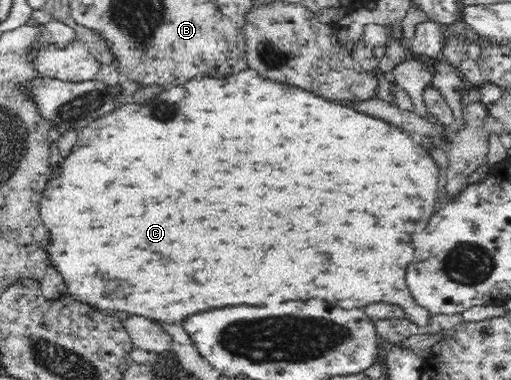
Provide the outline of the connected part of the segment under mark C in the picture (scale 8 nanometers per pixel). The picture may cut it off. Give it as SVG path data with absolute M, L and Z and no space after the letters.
M246 69L236 75L231 75L231 78L227 78L227 80L217 80L216 78L197 80L193 78L184 85L173 87L173 90L165 90L161 96L155 96L155 98L147 100L145 104L135 106L135 104L131 104L131 101L122 104L119 110L92 120L78 131L79 136L77 136L75 146L63 156L63 160L59 160L57 164L51 166L51 176L45 182L45 188L43 188L43 194L41 194L41 202L39 202L39 214L41 214L43 224L47 228L47 234L49 234L43 252L47 256L47 260L53 264L55 270L59 272L59 277L66 286L67 295L77 302L99 308L104 312L123 312L123 314L130 314L130 316L145 316L149 320L156 321L157 323L161 322L161 324L167 324L167 326L171 326L171 324L185 324L185 320L189 316L203 314L203 312L209 312L209 310L221 310L221 308L229 308L229 306L265 306L265 304L275 304L275 302L285 302L285 300L296 300L296 302L323 300L323 302L331 302L333 306L341 306L341 308L363 309L367 304L386 302L399 306L404 312L404 316L415 323L420 332L428 332L432 318L431 311L427 310L427 307L423 307L421 303L418 303L411 294L410 288L407 282L405 282L405 272L407 272L408 266L395 266L395 264L399 262L401 256L407 258L407 254L411 254L411 252L403 252L403 248L401 248L401 220L421 222L421 220L429 220L429 216L433 214L433 206L435 206L435 198L437 198L437 180L441 178L433 158L427 152L423 152L407 134L403 134L397 127L393 128L393 126L389 126L385 122L379 122L375 118L357 114L355 110L339 106L335 102L329 102L329 100L323 102L323 98L317 98L317 96L307 94L303 90L269 84L270 79L265 80L267 82L263 82L263 78L253 69Z

